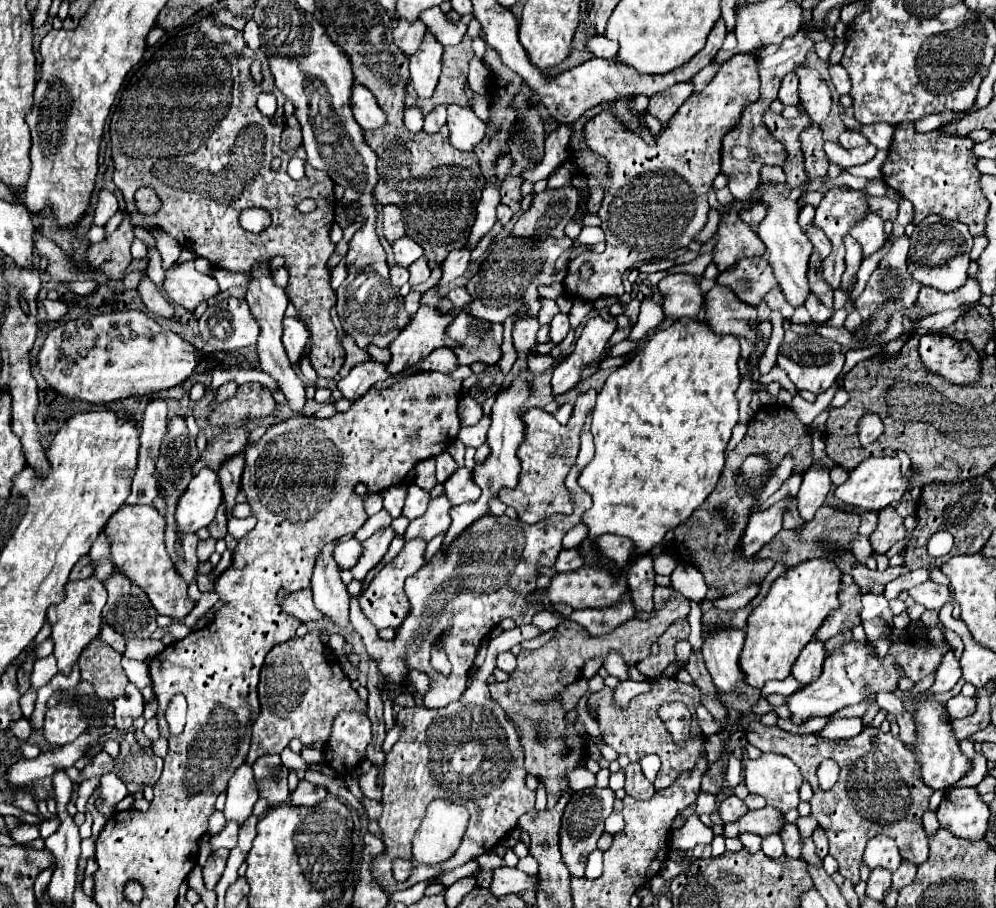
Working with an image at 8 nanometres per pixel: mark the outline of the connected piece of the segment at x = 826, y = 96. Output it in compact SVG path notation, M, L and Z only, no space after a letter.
M797 67L795 69L799 77L799 95L801 95L801 107L811 115L811 119L821 125L829 111L831 111L831 93L827 83L821 79L817 69L813 67Z

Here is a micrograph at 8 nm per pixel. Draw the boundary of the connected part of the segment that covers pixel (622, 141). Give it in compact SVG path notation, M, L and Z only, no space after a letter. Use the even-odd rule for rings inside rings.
M741 53L741 55L729 57L721 65L721 69L713 77L713 81L701 93L693 93L681 105L681 109L669 121L667 129L657 137L655 145L647 145L641 139L641 135L637 131L631 131L629 127L625 127L613 115L611 109L601 111L599 115L595 115L593 119L589 119L585 123L583 137L585 137L587 147L591 151L599 153L601 157L605 157L607 167L609 167L605 197L603 197L601 209L597 213L601 219L601 229L605 233L605 251L603 253L587 251L569 263L569 271L565 277L565 295L567 297L579 299L583 303L591 303L599 297L621 297L625 293L621 279L623 279L623 273L629 269L629 265L641 265L641 263L653 261L651 249L655 249L655 261L665 259L669 253L673 253L677 249L685 249L695 239L695 235L701 233L701 229L707 223L707 211L709 211L707 193L721 167L721 157L719 157L721 137L737 125L737 121L741 117L741 109L745 105L757 101L757 97L759 97L759 75L757 75L755 57L749 53ZM583 263L591 263L595 269L595 275L589 281L579 279L579 267Z

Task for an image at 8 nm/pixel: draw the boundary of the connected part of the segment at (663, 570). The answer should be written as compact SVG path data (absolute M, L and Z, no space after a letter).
M659 553L659 555L655 555L655 571L657 571L659 575L671 575L675 567L677 567L677 559L671 557L669 553Z

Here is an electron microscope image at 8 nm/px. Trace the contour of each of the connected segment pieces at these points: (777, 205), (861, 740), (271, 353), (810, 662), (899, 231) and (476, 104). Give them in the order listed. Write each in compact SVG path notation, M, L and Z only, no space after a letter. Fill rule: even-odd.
M761 183L761 197L758 201L763 201L769 205L769 213L767 217L761 221L761 225L757 227L757 235L763 239L765 247L767 247L767 261L773 267L773 273L779 281L779 287L783 291L783 295L787 297L787 301L793 307L801 307L805 305L807 297L809 297L809 281L807 281L807 271L809 271L809 255L813 253L813 245L811 241L805 237L805 233L799 227L799 207L797 207L797 199L801 195L801 189L791 189L785 183Z
M743 721L745 739L761 749L763 753L781 753L795 761L801 769L803 779L807 779L813 787L811 799L811 815L817 819L819 827L825 831L829 839L829 855L833 855L839 863L839 873L849 879L853 885L859 883L859 867L861 855L871 837L887 835L895 839L901 857L921 865L929 857L927 833L923 829L921 817L929 809L931 789L923 785L919 777L919 761L915 761L915 753L907 749L899 737L891 733L883 733L875 727L865 727L857 737L851 739L823 739L815 733L789 733L781 727L767 727L761 721ZM821 759L835 759L841 767L839 781L829 789L821 791L817 785L817 767Z
M259 263L255 265L253 269L253 281L249 283L247 287L247 303L249 303L249 309L251 309L251 315L255 317L255 321L259 321L259 327L261 327L261 333L257 337L257 353L259 353L259 363L261 363L261 371L269 373L277 383L279 383L279 389L285 393L289 405L293 411L301 411L303 405L305 405L305 383L303 383L303 377L295 371L295 367L289 363L287 359L287 353L283 349L283 343L281 343L281 333L283 333L283 317L285 317L285 309L289 305L289 299L285 295L285 291L281 287L277 287L273 281L271 281L271 273L269 273L269 263Z
M813 639L811 643L805 645L803 653L797 657L797 661L795 661L793 669L791 669L791 677L795 677L799 683L815 681L815 677L821 675L823 657L825 657L823 643Z
M901 199L901 203L899 203L899 215L897 215L897 219L893 221L893 235L895 237L903 237L905 235L905 225L907 223L911 223L913 221L913 205L911 205L911 201L907 201L907 199Z
M475 95L475 99L473 99L473 113L481 119L481 121L485 121L485 123L489 123L489 103L487 103L487 97L483 97L483 95Z

